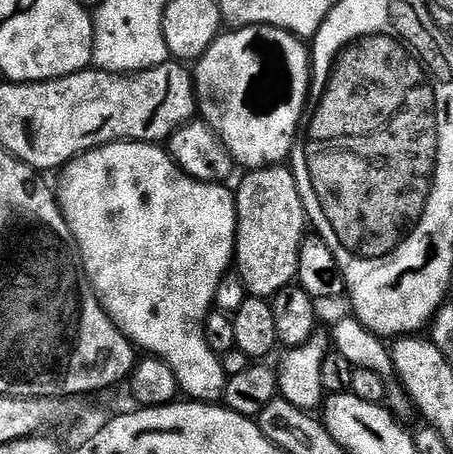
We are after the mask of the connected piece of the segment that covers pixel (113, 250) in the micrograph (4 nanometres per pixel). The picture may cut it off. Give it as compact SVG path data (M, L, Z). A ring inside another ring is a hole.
M119 142L105 144L103 148L93 148L83 156L76 156L65 165L62 176L62 192L60 188L60 207L68 226L78 243L78 253L82 256L82 264L86 267L86 276L90 280L94 291L102 302L114 325L124 333L139 349L147 348L147 353L163 360L174 371L174 377L179 389L187 392L189 399L194 402L218 402L223 399L228 372L222 369L219 353L213 352L204 338L203 324L212 311L218 286L228 269L231 267L234 255L234 241L238 238L238 206L236 196L218 182L197 180L190 176L183 168L178 167L177 160L170 155L165 147L154 142Z

